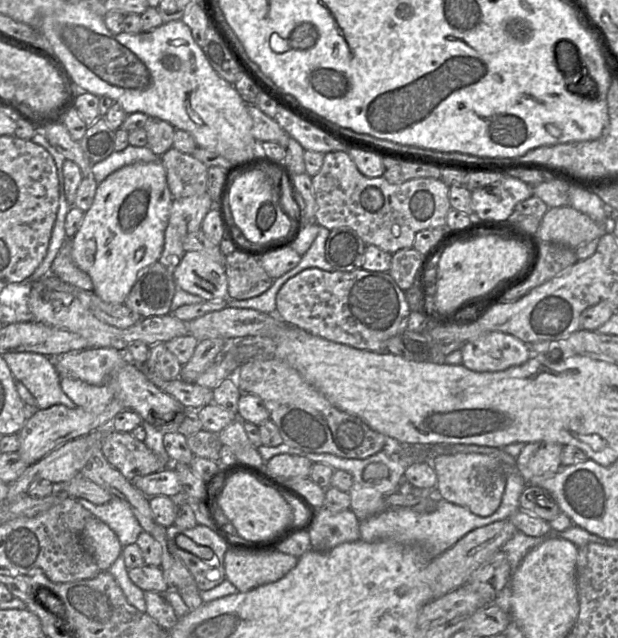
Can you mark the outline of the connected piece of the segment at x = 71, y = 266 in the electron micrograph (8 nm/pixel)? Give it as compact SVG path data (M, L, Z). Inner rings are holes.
M67 236L52 263L50 273L75 287L83 290L93 290L90 276L79 269L72 259L72 238Z

